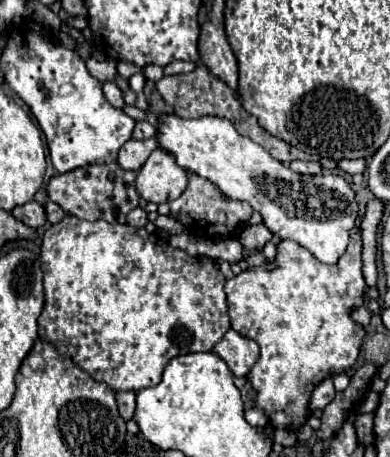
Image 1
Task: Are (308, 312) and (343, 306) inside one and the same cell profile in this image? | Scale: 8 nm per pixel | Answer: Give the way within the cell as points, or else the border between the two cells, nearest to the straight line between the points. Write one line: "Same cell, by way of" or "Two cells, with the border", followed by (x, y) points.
Same cell, by way of (335, 300)

